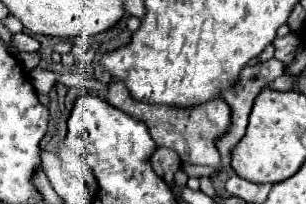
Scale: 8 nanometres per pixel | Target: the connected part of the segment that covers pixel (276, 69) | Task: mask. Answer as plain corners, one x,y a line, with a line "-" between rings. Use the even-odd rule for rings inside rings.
268,60
258,62
258,64
252,64
252,66
246,66
240,74
240,82
232,90
226,90
222,94
222,98
232,108
232,128
218,142
218,148
220,148
220,154
222,154
222,164
230,164
232,148
246,134
248,116
250,116
250,108
252,108
250,104
254,102
254,98
258,96
258,92
264,86
268,86
272,80
276,80
282,74
284,74
284,64
282,62
276,62
276,60
272,60
272,64

